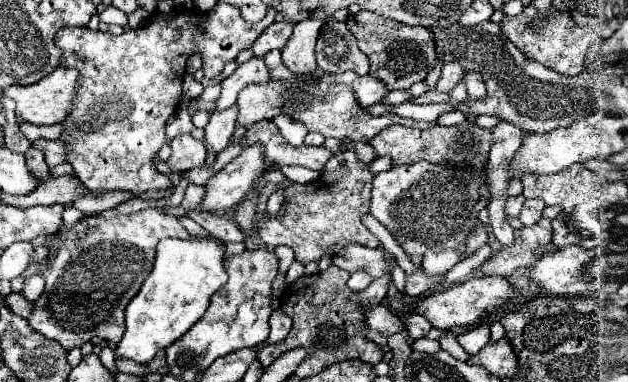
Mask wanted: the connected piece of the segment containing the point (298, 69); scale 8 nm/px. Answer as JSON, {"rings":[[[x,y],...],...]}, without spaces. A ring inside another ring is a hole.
{"rings":[[[306,19],[306,21],[300,21],[294,25],[292,37],[280,49],[282,61],[292,73],[310,75],[318,67],[316,57],[314,57],[314,45],[316,45],[316,37],[320,33],[320,25],[322,25],[322,21],[316,21],[316,19]]]}

